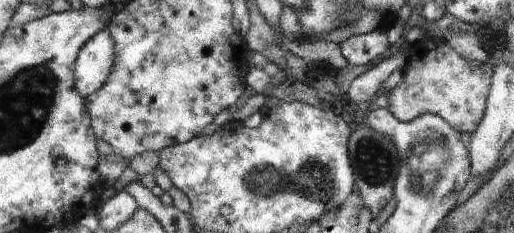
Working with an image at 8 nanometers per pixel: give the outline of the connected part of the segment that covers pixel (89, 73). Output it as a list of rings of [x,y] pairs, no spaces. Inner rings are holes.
[[[107,28],[97,40],[88,41],[89,44],[84,44],[85,52],[81,52],[81,60],[77,60],[77,88],[81,88],[84,98],[108,82],[116,60],[116,42]]]

